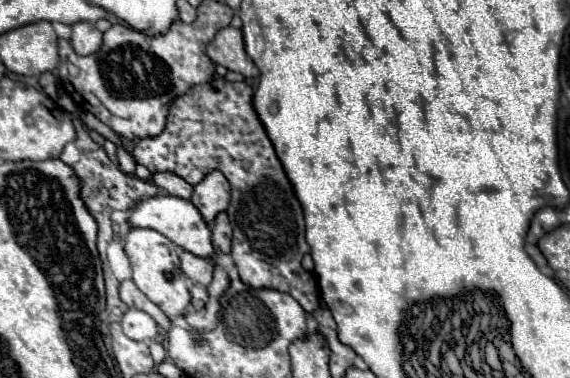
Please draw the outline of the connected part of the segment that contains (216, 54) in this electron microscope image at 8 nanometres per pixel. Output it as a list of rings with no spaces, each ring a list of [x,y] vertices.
[[[227,26],[219,30],[211,44],[207,44],[207,56],[215,62],[225,66],[227,70],[239,72],[245,78],[257,78],[259,68],[253,64],[253,60],[245,52],[243,34],[239,28]]]

